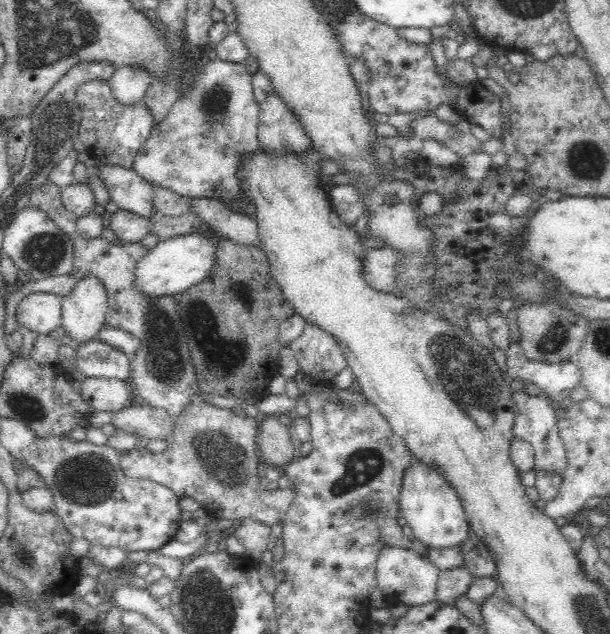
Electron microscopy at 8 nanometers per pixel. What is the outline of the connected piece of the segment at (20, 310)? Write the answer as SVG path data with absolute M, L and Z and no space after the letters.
M31 293L19 303L16 309L18 323L30 331L49 334L61 326L62 299L53 293Z

